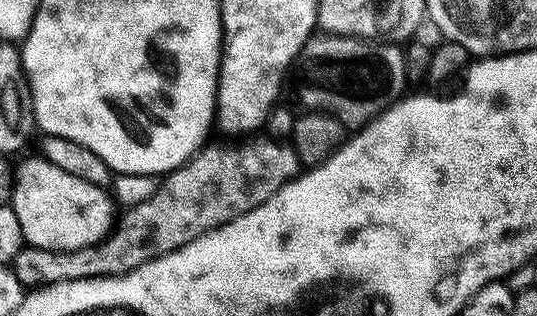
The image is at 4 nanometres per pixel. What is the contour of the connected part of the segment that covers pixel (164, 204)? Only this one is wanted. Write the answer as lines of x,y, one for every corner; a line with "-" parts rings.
266,139
255,140
241,148
200,148
180,168
174,168
162,177
157,194
149,202
126,209
118,217
113,233
102,243
76,252
58,253
58,279
122,276
146,260
169,254
261,206
270,196
277,194
283,184
294,180
301,172
294,147

